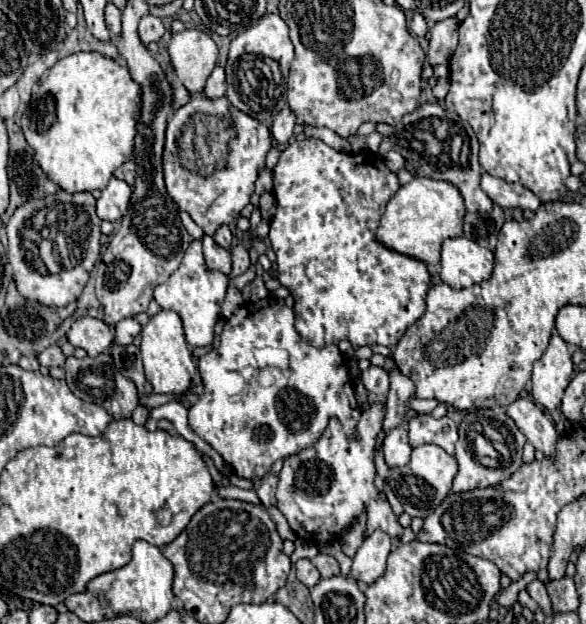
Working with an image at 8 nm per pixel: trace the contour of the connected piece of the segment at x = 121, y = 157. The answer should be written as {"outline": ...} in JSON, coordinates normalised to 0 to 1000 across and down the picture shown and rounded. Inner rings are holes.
{"outline":[[[133,83],[99,96],[72,125],[55,160],[38,183],[38,208],[44,228],[58,237],[75,279],[92,288],[106,304],[157,308],[177,304],[191,276],[222,256],[232,221],[232,199],[239,186],[239,135],[222,122],[222,112],[171,83]]]}

